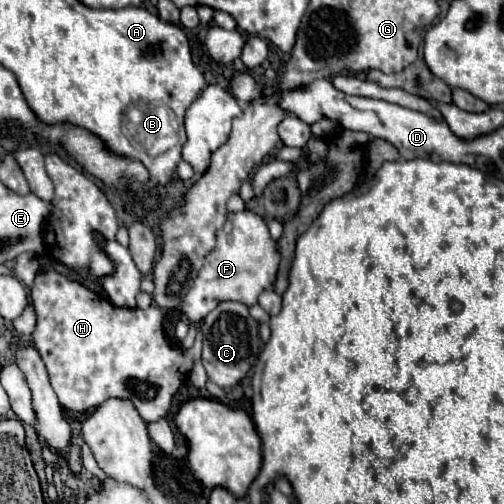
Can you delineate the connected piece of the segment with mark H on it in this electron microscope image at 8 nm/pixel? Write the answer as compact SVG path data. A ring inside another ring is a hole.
M48 270L46 274L38 274L34 286L30 290L30 304L36 312L36 328L32 332L34 348L40 352L50 384L66 410L86 412L96 408L110 396L130 398L136 404L144 422L156 422L164 418L170 410L170 402L182 382L190 376L196 362L200 362L203 347L203 335L198 334L192 350L174 348L164 332L162 332L162 310L150 306L146 310L140 308L118 308L88 290L86 286L68 280L66 276Z

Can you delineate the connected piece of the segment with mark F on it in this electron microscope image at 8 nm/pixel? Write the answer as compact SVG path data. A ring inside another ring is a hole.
M250 210L232 212L228 214L224 228L218 232L216 248L206 256L206 262L198 278L194 280L194 286L190 288L190 294L186 294L182 312L192 324L200 324L206 314L210 314L210 310L214 310L214 306L218 306L220 302L234 300L246 306L254 306L258 304L258 296L274 286L278 264L278 242L270 236L266 220Z

